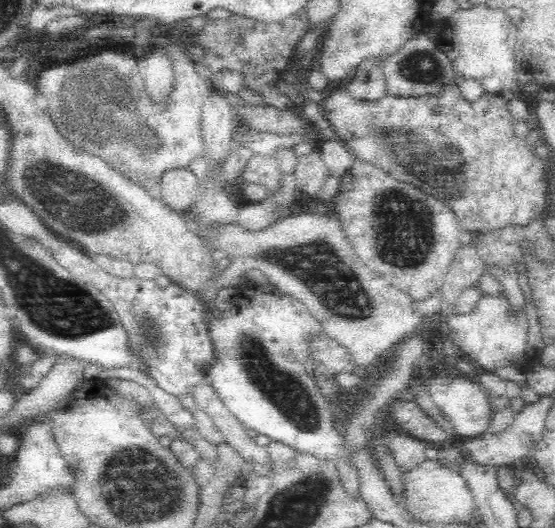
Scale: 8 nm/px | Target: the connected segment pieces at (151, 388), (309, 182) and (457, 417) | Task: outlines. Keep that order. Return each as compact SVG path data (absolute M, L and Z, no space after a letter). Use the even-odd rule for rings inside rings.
M84 362L82 364L82 380L84 384L90 384L90 382L102 382L106 384L108 380L128 380L128 382L136 382L140 386L144 386L152 400L160 406L160 410L180 428L186 428L186 426L194 426L194 414L188 412L178 400L174 394L166 392L152 376L148 378L146 374L142 374L140 370L134 370L134 368L118 368L118 370L112 370L112 368L106 368L102 364L96 364L96 362Z
M318 152L300 158L300 164L294 176L298 182L298 192L310 194L310 198L316 198L316 194L320 192L320 188L324 188L328 180L328 176L324 176L324 166Z
M432 374L426 378L426 386L430 390L432 402L440 408L440 412L446 416L446 420L454 426L456 434L474 440L480 438L486 428L490 428L492 416L496 414L496 410L492 408L492 400L486 396L482 384L468 374L460 374L460 376L440 376L440 374Z

